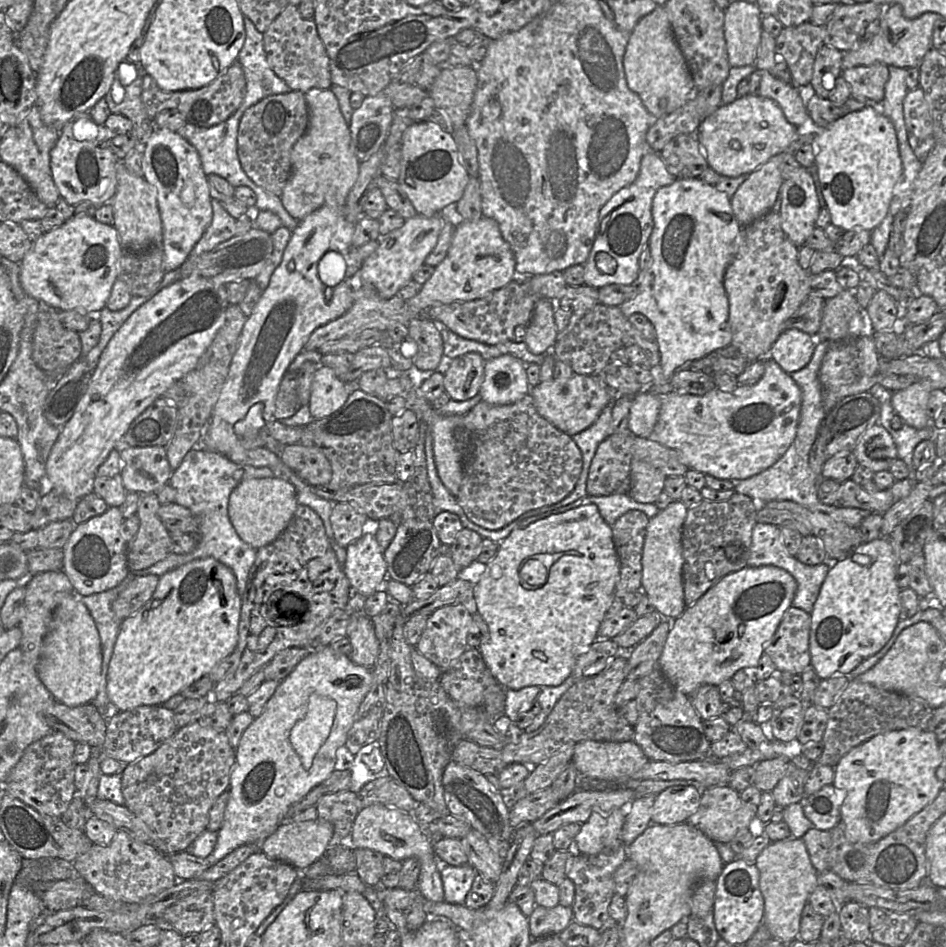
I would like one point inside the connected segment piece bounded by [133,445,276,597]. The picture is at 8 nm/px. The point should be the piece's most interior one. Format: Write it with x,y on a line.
203,482

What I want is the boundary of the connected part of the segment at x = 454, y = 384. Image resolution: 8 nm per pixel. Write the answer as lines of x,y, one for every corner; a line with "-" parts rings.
469,352
446,362
444,388
450,399
465,401
477,395
484,379
485,360
482,356

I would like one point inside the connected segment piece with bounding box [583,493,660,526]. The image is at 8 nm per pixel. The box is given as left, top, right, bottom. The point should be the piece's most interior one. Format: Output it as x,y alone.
611,507

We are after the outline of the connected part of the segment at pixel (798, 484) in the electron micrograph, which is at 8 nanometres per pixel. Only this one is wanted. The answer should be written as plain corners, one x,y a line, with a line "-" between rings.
816,340
816,348
810,362
801,370
790,374
802,392
802,404
796,437
788,450
781,458
768,469
752,477
742,480
732,480
734,490
744,494
752,500
787,500
796,502
811,511
819,511
830,515
836,521
843,522
851,527
857,527
871,512
859,508
843,508
823,504
817,497
819,478
809,465
809,453
818,435
826,412
823,404
823,389
819,380
819,370
822,360
835,341

